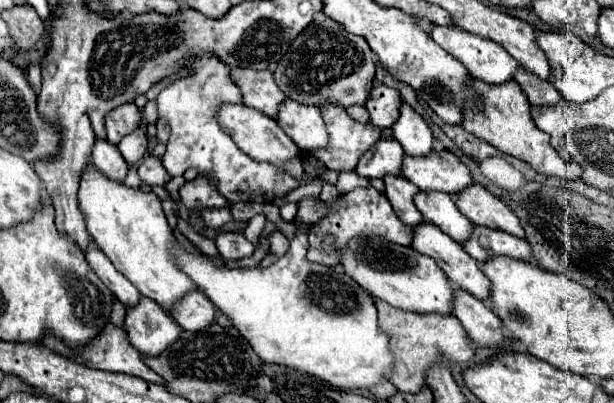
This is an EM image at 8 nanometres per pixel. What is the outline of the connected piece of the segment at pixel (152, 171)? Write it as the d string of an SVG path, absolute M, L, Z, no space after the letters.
M148 156L148 158L144 158L144 160L140 162L140 166L138 166L138 176L140 176L140 180L142 180L144 184L148 184L148 186L164 186L164 184L170 180L170 176L168 176L168 172L164 170L162 162L160 162L158 158L152 158L152 156Z

